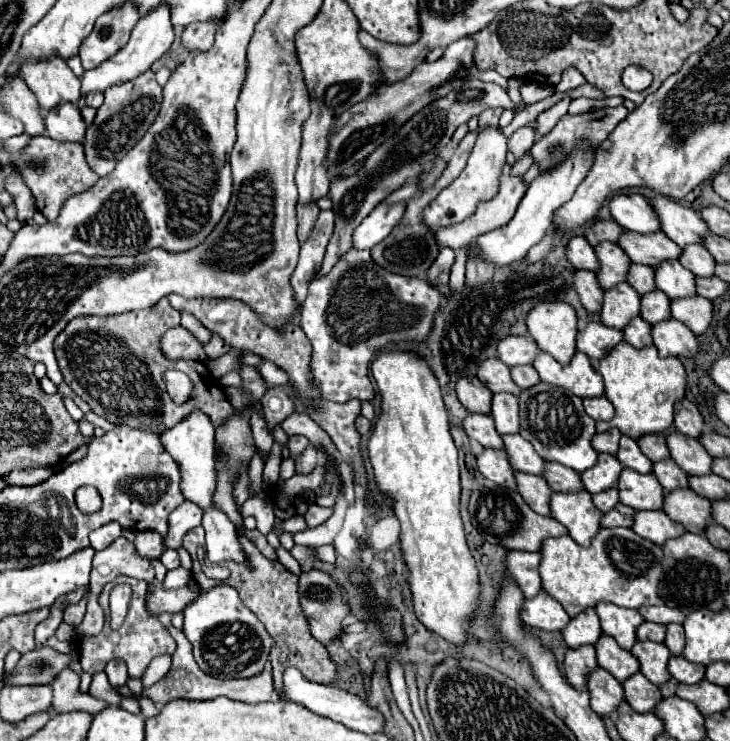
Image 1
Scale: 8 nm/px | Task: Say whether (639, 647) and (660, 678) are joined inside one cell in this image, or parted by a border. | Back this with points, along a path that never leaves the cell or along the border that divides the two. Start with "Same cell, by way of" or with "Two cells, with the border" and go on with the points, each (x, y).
Same cell, by way of (643, 654), (652, 664), (659, 674)

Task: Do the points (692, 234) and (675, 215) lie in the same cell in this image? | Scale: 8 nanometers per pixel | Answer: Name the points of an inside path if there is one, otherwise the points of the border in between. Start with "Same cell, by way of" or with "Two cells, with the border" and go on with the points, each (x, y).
Same cell, by way of (683, 227)

